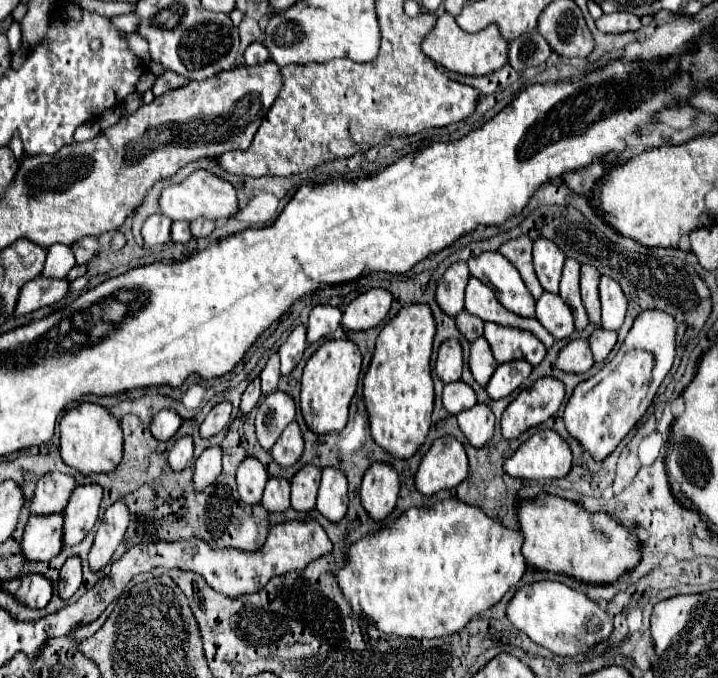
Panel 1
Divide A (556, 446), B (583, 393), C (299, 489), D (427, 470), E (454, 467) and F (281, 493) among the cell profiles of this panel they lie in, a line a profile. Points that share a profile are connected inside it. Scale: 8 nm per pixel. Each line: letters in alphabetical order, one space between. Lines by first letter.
A
B
C
D E
F

